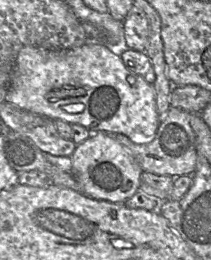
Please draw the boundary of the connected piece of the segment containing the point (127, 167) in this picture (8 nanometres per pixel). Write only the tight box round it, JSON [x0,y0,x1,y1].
[71,133,143,203]

